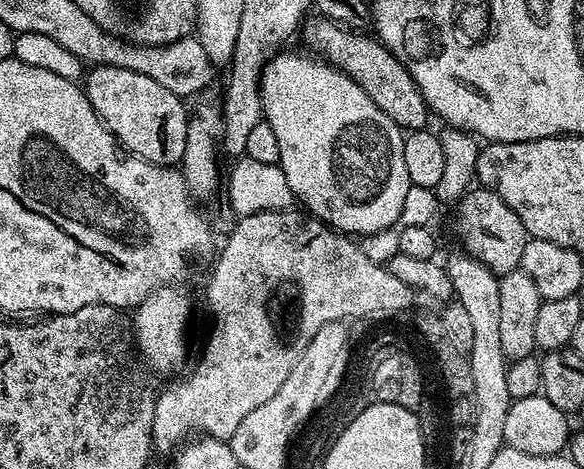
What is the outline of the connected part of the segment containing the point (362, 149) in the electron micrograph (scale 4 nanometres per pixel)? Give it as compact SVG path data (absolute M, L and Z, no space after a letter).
M287 51L273 55L264 66L260 96L264 102L263 122L274 129L280 150L278 166L286 173L293 200L307 214L349 237L376 235L387 227L395 228L406 205L406 193L413 187L402 157L405 132L349 75L319 57Z

